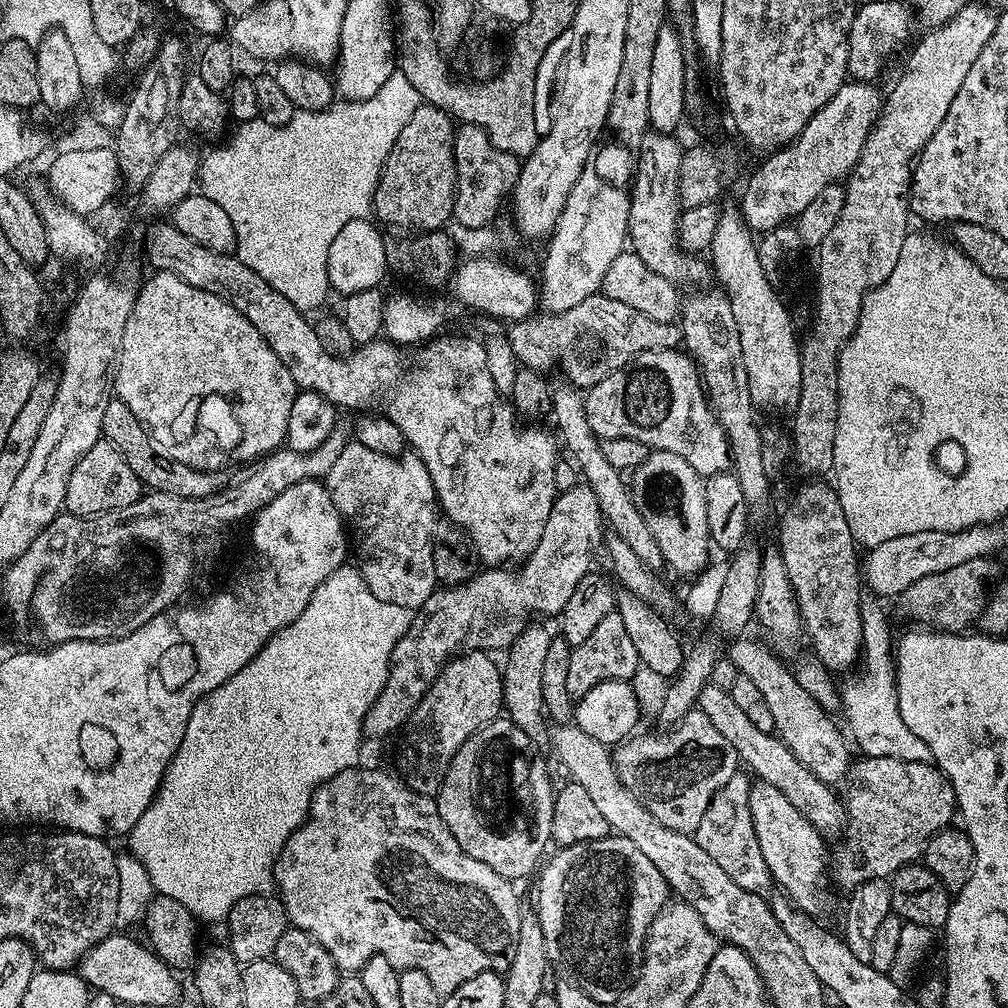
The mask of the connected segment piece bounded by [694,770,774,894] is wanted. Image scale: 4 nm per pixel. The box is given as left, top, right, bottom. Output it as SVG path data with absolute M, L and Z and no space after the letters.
M738 770L710 798L710 806L706 806L706 814L702 814L702 822L698 822L695 830L696 841L738 886L751 892L767 893L768 887L773 887L774 881L766 866L766 858L762 858L762 850L758 850L758 838L754 834L754 818L750 818L750 790L752 780L749 773Z

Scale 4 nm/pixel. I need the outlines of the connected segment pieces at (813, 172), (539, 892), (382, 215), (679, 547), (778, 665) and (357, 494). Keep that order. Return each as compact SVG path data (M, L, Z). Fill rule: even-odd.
M845 82L810 118L810 122L790 144L771 153L748 180L738 209L753 233L763 234L787 225L799 216L826 186L843 181L862 154L868 132L876 125L882 105L882 92L872 82Z
M609 834L606 838L601 840L591 840L590 842L578 842L577 844L565 844L559 850L553 851L550 859L539 869L538 877L540 881L536 884L536 905L534 911L538 922L542 926L542 938L544 945L548 951L549 957L553 961L561 960L564 964L569 964L574 971L578 972L574 976L574 982L581 987L583 991L594 999L601 1006L612 1006L618 997L620 997L625 988L628 987L630 981L635 977L646 951L646 939L648 932L652 928L652 923L656 921L656 916L664 908L665 904L670 900L670 889L666 878L658 872L658 866L654 866L654 862L650 862L650 858L646 858L646 854L642 854L642 850L638 850L638 846L634 846L634 842L630 842L630 838L625 836L618 836Z
M423 102L418 110L414 110L410 122L402 126L402 134L398 134L398 142L394 142L394 150L390 150L380 181L374 190L372 210L381 225L440 230L445 227L443 224L447 220L453 219L452 207L456 197L453 135L454 120L447 112Z
M659 450L653 451L646 462L630 473L632 501L638 506L638 514L646 518L646 526L650 526L654 542L658 542L658 550L662 550L665 565L687 578L695 577L709 565L708 548L713 547L710 522L706 518L704 482L705 477L686 458Z
M756 640L734 641L730 659L741 676L750 678L750 682L762 690L766 704L770 706L770 714L774 714L775 731L798 758L798 762L802 762L802 766L806 766L806 770L810 770L810 774L817 776L824 784L839 785L847 777L850 767L849 741L841 725L836 725L832 721L835 719L824 712L822 706L818 706L818 702L814 702L814 698L802 690L802 686L798 686L795 671L791 667L787 668L766 645Z
M349 442L342 450L342 454L338 454L338 458L334 461L334 466L330 466L330 474L326 478L328 485L328 493L334 502L336 509L340 511L340 519L350 529L350 540L354 545L354 556L358 561L358 567L366 586L370 586L370 590L378 598L382 598L382 602L390 602L394 606L402 606L409 610L415 610L422 606L422 602L426 602L426 598L430 598L430 594L436 591L438 581L434 574L434 558L432 557L432 539L434 538L434 526L438 519L438 501L436 499L436 491L434 490L434 482L430 478L430 472L420 460L420 457L412 450L405 451L399 458L394 456L383 456L374 450L370 450L370 446L362 446L358 442Z

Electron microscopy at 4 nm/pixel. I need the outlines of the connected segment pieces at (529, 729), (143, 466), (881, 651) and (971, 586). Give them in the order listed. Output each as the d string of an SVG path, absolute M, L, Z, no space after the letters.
M532 622L518 634L511 648L507 649L508 661L503 661L502 675L504 678L504 707L507 719L517 724L530 737L539 738L546 725L544 699L542 698L542 669L546 653L550 650L550 642L554 635L553 629L547 628L547 623Z
M113 398L109 402L101 430L103 439L113 444L124 455L126 462L130 462L130 470L134 470L145 489L174 494L174 498L179 500L205 500L227 488L234 479L233 473L228 473L228 470L204 472L201 468L183 464L179 458L165 454L148 435L147 428L134 414L134 410L130 410L130 406L121 400Z
M866 594L861 597L859 614L862 616L862 665L864 670L861 674L852 677L841 689L842 717L844 716L845 727L853 743L862 750L864 756L898 758L902 761L922 761L929 763L931 756L929 747L908 726L901 716L898 700L896 667L894 653L894 636L890 634L890 626L883 604L875 595Z
M989 557L968 560L963 564L955 566L951 570L942 570L942 574L926 574L926 578L918 578L914 586L910 586L899 597L898 603L904 607L904 612L912 620L921 620L923 627L937 632L961 633L971 623L979 619L988 601L988 589L986 586L990 579L996 574L997 563Z

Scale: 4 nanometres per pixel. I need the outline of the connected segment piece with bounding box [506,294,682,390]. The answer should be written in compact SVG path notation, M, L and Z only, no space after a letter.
M603 294L589 296L584 302L564 313L536 314L527 320L515 321L509 328L512 329L506 332L506 339L517 361L523 367L548 374L560 360L560 368L564 371L563 379L581 390L590 389L598 382L602 382L602 378L614 374L614 370L623 368L639 352L649 352L659 348L676 348L682 340L679 323L659 324L646 318L644 312L634 310L634 306L626 306L626 302L614 302L614 298Z

